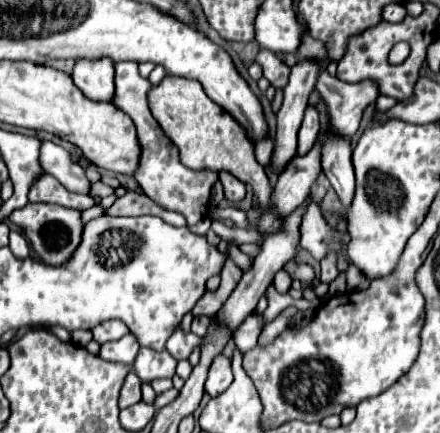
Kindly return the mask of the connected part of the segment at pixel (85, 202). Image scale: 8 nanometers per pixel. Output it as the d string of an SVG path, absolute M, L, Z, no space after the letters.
M51 174L35 178L35 182L29 188L29 202L49 202L79 211L97 206L97 202L89 194L77 194L63 188L63 184L59 184L59 180L53 178Z

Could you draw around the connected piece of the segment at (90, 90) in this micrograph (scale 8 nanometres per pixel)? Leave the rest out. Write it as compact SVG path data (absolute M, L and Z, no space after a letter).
M77 58L71 78L87 98L99 102L111 102L111 96L115 92L113 72L115 62L109 58L97 58L97 60Z

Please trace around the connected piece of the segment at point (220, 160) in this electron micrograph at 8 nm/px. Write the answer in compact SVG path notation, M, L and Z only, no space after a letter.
M167 74L157 86L149 90L147 98L155 120L159 122L163 132L173 140L173 144L179 148L183 164L187 164L189 168L215 168L217 172L229 170L243 184L251 184L255 192L253 208L263 208L263 216L257 222L259 230L263 234L275 234L283 230L287 216L281 216L271 206L273 188L265 174L265 168L257 164L253 156L251 140L247 140L247 134L243 132L243 128L239 128L239 124L233 120L231 114L227 114L223 108L219 108L215 102L211 102L205 96L205 90L197 80L177 78Z

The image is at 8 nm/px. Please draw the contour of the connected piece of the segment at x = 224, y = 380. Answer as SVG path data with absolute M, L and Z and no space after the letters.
M219 354L213 358L205 382L205 390L211 396L219 396L221 392L227 390L227 386L233 382L233 372L231 372L231 360L225 354Z

